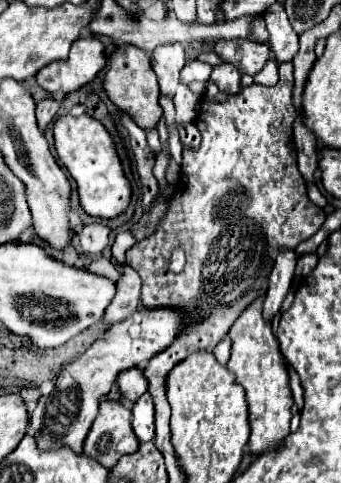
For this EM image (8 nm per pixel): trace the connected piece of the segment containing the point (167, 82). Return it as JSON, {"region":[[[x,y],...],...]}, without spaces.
{"region":[[[181,43],[173,45],[159,45],[151,55],[153,71],[157,73],[161,93],[173,97],[179,85],[179,71],[185,65],[185,51]]]}

